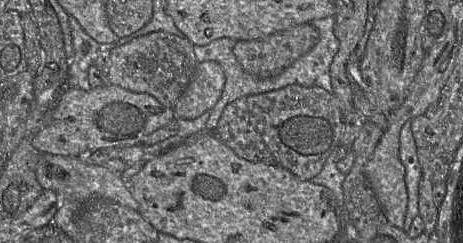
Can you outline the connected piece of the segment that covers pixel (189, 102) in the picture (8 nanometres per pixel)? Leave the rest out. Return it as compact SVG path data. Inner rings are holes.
M197 63L188 86L175 103L174 118L194 120L211 111L222 95L224 84L225 75L218 63Z

